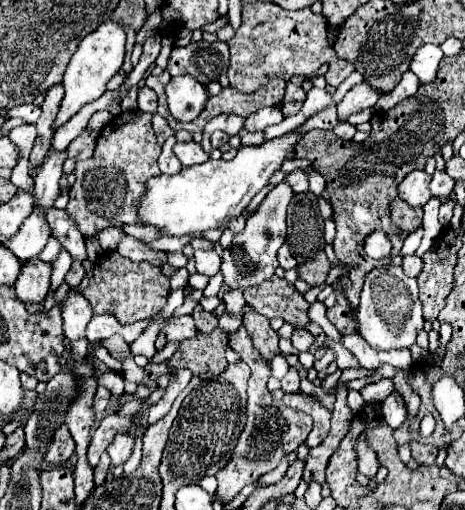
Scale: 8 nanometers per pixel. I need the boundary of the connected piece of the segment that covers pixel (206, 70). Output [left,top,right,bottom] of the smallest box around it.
[168,41,228,85]

